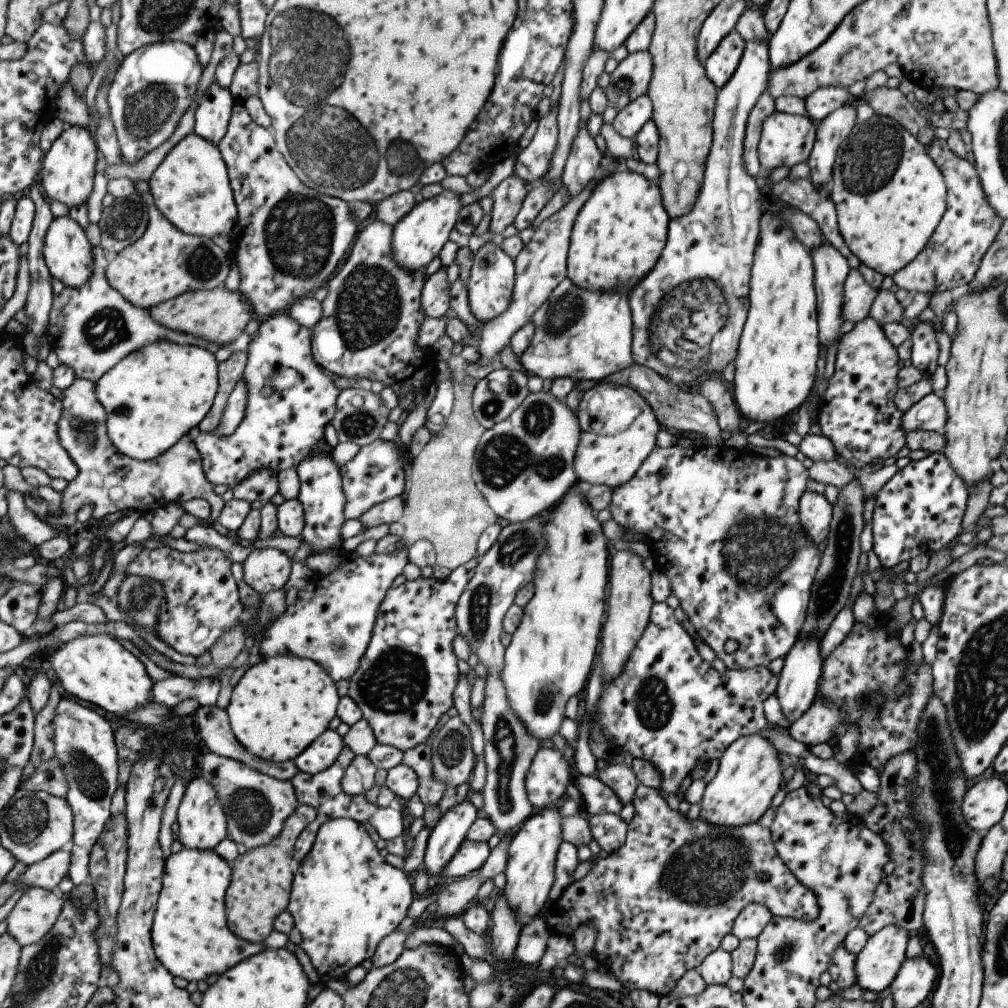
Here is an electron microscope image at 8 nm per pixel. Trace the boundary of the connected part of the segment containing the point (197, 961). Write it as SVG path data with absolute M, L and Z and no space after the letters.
M183 848L166 859L166 874L163 875L152 936L159 960L173 976L188 982L206 981L211 974L220 977L263 950L262 943L239 938L228 924L226 894L232 875L232 865L217 851Z

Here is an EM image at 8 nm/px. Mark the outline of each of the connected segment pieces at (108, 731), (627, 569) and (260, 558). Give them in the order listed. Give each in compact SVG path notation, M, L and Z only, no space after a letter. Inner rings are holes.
M63 696L55 709L53 726L56 757L61 761L68 780L68 795L65 797L74 809L74 839L70 874L76 885L90 880L92 850L103 831L109 825L111 800L119 788L119 757L113 726L97 710L91 710L77 702L74 697Z
M625 550L613 554L608 566L606 603L607 616L600 628L599 638L602 684L608 683L622 671L625 660L648 623L650 608L654 602L650 595L650 572L643 567L641 557Z
M275 548L253 549L242 566L243 579L257 594L279 590L290 578L289 558Z

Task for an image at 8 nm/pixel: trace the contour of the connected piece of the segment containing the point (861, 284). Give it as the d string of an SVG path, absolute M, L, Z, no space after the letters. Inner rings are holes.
M849 269L842 286L842 320L855 324L867 317L876 292L862 279L858 269Z

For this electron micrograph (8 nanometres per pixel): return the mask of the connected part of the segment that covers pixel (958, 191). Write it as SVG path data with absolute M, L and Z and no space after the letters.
M934 138L924 147L927 156L942 174L946 186L945 210L923 250L891 277L898 288L933 295L943 290L954 291L958 286L966 288L974 279L975 271L1003 220L995 214L986 199L969 157L953 155L946 147L945 140L941 139Z

